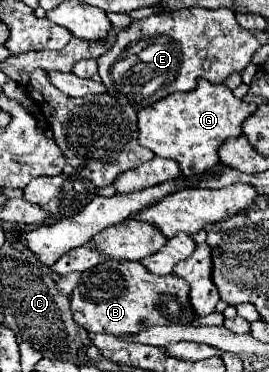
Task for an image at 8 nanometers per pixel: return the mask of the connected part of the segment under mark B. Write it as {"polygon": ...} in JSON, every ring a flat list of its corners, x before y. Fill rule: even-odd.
{"polygon":[[102,262,92,270,86,270,72,290,70,308,74,312,74,320,84,326,88,332,102,334,138,334,140,330,148,330,152,326,190,326,196,320,192,314,192,304,188,302,188,282,182,278,156,276,140,262]]}

